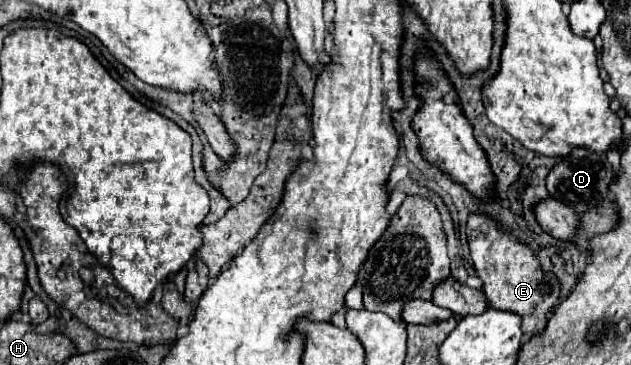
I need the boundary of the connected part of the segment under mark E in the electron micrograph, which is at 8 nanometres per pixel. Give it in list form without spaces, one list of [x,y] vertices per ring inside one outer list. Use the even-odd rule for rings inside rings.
[[[471,215],[469,217],[469,221],[467,221],[467,241],[469,241],[469,247],[471,247],[471,259],[473,259],[475,271],[477,271],[477,275],[483,281],[483,293],[485,293],[487,303],[493,309],[509,311],[509,313],[519,315],[521,321],[523,321],[523,333],[525,333],[525,337],[543,335],[543,331],[547,327],[547,311],[549,311],[549,307],[555,305],[555,301],[559,297],[559,281],[551,273],[543,273],[541,271],[541,267],[535,261],[535,255],[531,253],[531,249],[527,249],[525,245],[517,243],[515,237],[503,233],[495,225],[495,221],[491,221],[485,215]]]

